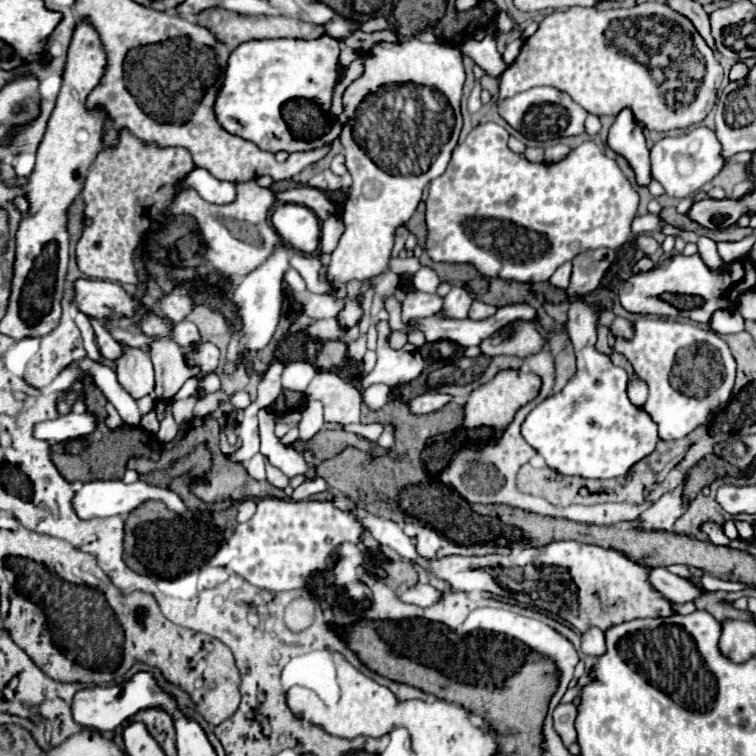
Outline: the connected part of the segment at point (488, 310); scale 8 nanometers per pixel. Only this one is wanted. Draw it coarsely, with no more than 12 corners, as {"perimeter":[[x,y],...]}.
{"perimeter":[[473,301],[471,319],[487,319],[497,307]]}

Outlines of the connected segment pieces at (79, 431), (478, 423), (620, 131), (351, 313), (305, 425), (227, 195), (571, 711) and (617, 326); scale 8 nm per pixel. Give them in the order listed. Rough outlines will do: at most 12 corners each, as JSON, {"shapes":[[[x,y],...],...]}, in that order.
{"shapes":[[[71,411],[35,427],[51,446],[97,429],[91,411]],[[499,371],[465,405],[465,430],[505,431],[541,377]],[[631,109],[617,113],[607,145],[651,181],[649,149]],[[347,283],[345,307],[337,315],[341,329],[361,323],[357,301],[361,283]],[[309,401],[299,423],[301,443],[323,429],[323,405]],[[201,167],[183,183],[209,203],[235,199],[235,185],[209,175]],[[561,703],[553,711],[555,729],[569,747],[577,743],[577,705]],[[617,317],[609,327],[613,335],[629,339],[633,335],[631,323]]]}

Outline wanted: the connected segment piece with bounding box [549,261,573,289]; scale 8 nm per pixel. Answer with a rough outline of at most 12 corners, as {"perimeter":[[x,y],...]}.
{"perimeter":[[571,261],[561,265],[549,283],[561,289],[569,287]]}

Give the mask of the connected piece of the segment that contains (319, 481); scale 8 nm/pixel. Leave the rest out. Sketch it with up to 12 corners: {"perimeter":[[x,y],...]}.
{"perimeter":[[321,477],[305,480],[292,492],[291,500],[306,500],[326,491]]}

